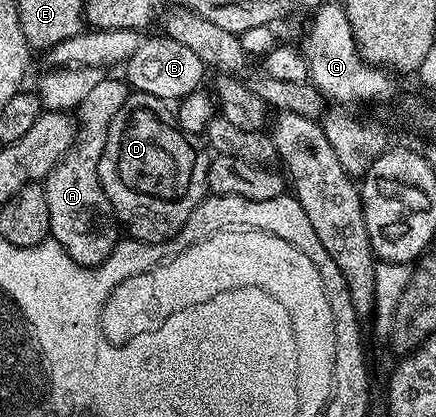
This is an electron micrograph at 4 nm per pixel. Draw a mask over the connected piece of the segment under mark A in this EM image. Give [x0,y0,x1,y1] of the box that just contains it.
[43,78,129,268]

